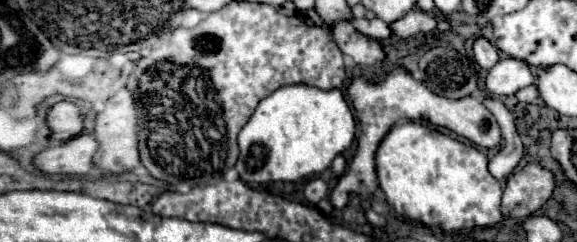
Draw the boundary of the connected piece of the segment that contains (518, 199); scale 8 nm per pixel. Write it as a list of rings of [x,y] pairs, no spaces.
[[[538,162],[526,164],[520,172],[514,172],[504,188],[502,196],[502,216],[504,218],[526,218],[540,210],[554,188],[558,178],[548,168],[542,168]]]

